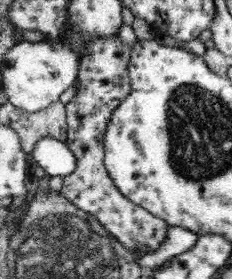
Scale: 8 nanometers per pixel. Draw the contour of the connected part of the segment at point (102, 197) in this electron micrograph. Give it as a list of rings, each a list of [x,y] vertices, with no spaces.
[[[115,35],[87,43],[80,56],[79,74],[74,82],[78,93],[66,104],[68,129],[65,143],[76,156],[76,167],[64,177],[61,194],[75,207],[95,216],[123,246],[130,250],[148,246],[148,250],[153,252],[166,240],[168,225],[123,196],[104,165],[104,132],[113,111],[132,90],[128,73],[130,54],[131,48]]]

